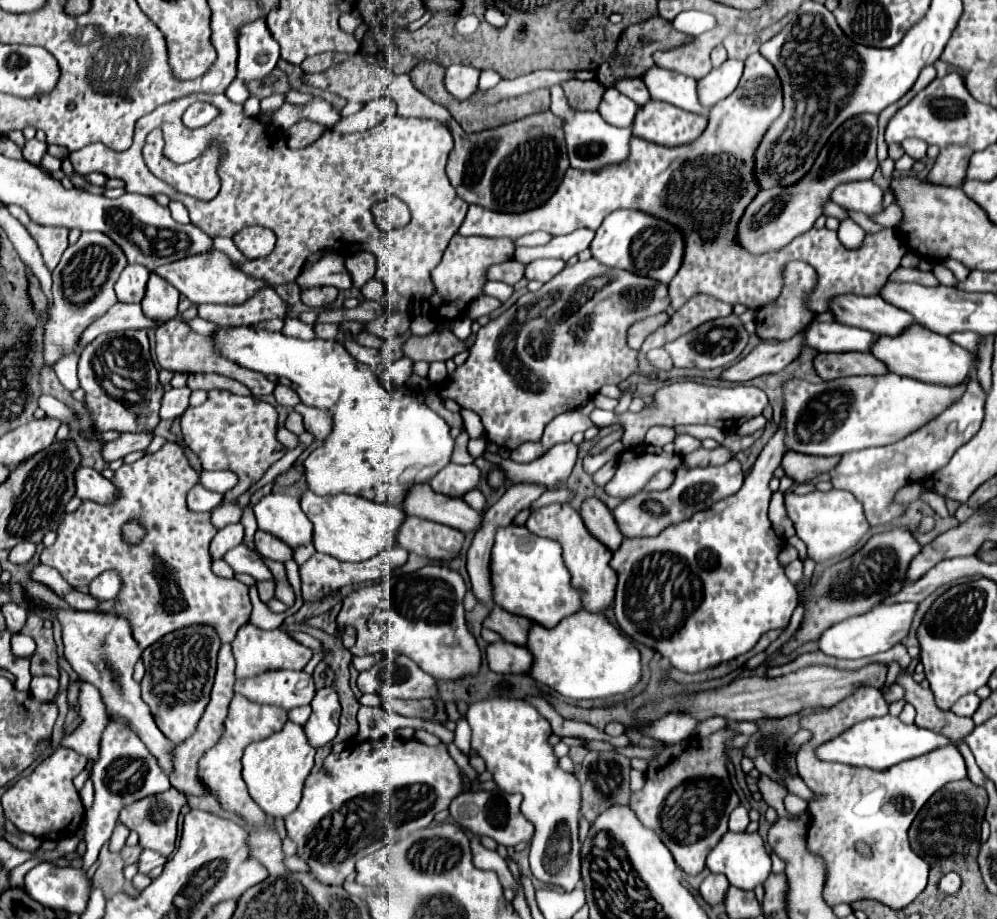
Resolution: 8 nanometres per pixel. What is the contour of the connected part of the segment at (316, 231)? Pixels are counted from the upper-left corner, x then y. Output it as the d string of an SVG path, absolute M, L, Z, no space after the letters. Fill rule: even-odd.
M200 92L200 94L188 94L184 98L178 98L176 102L166 102L164 106L158 106L154 112L142 116L135 124L134 140L146 140L148 132L152 132L154 128L160 128L166 140L164 154L172 162L178 162L178 164L198 158L210 146L214 146L214 142L216 146L222 148L222 158L218 164L222 188L218 196L202 204L186 204L186 208L190 212L192 224L198 226L202 232L206 232L210 238L234 236L238 230L246 226L264 226L276 234L278 256L270 256L270 266L262 270L244 270L244 274L252 274L252 278L268 278L268 282L272 282L272 288L276 288L280 284L294 282L300 276L302 266L306 264L308 256L320 248L334 250L340 254L352 254L360 248L362 250L370 248L370 252L378 260L378 272L376 272L378 280L382 280L388 288L394 288L404 298L430 298L434 294L430 272L440 262L450 238L460 228L468 210L466 204L456 196L456 190L452 188L444 172L448 152L452 150L452 136L448 128L434 120L388 116L384 122L380 122L378 126L366 132L336 134L328 130L322 138L318 138L308 148L292 150L286 144L284 132L280 132L280 128L269 126L270 124L260 122L257 117L246 116L243 105L230 102L224 94ZM196 100L210 100L210 104L218 106L222 114L210 124L192 130L182 124L182 114ZM224 108L232 108L232 122L224 122ZM386 196L400 198L410 208L410 214L412 214L412 220L408 222L408 226L396 228L388 234L388 242L390 242L388 246L382 244L380 240L382 232L378 230L370 212L372 204L380 202Z

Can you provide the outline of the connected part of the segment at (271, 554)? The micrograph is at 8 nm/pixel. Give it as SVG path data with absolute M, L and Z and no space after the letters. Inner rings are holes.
M262 530L256 532L254 536L254 546L256 546L256 552L262 554L264 558L268 560L274 560L274 562L288 562L294 558L294 552L288 544L280 542L278 538L274 538L272 534L266 534Z

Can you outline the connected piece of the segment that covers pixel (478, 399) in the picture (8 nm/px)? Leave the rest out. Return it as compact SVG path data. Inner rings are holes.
M594 258L576 262L574 266L566 266L538 292L526 292L504 314L482 326L468 360L448 376L448 384L440 390L440 396L474 410L482 418L486 436L498 446L514 450L524 442L538 442L546 424L558 414L576 410L584 398L592 398L604 384L618 384L636 372L638 352L628 348L626 330L636 320L664 312L668 306L668 288L660 282L602 266Z

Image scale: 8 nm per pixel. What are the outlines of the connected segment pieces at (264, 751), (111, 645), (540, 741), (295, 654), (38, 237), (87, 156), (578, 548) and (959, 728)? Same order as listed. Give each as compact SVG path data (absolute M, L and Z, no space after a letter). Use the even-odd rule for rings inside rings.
M286 720L284 728L276 734L248 744L242 756L242 778L248 786L252 800L270 816L284 818L296 810L302 798L302 786L314 766L314 748L308 746L308 738L300 724Z
M56 608L52 614L58 618L62 626L64 658L76 672L78 680L90 682L100 690L102 702L108 710L108 718L112 722L124 722L126 726L130 726L146 744L150 754L158 760L166 776L170 776L174 772L172 752L176 744L168 742L168 738L164 738L164 734L158 730L146 702L140 698L140 684L132 678L134 664L140 658L142 650L132 638L128 618L118 616L114 612L96 612L96 610L84 612L84 610L72 610L72 608Z
M500 696L472 702L466 720L472 728L472 750L484 758L496 786L508 794L520 792L524 796L522 814L536 828L530 842L532 874L540 882L562 886L566 892L574 890L580 882L580 782L576 774L558 766L554 748L548 742L550 722L528 702Z
M246 622L238 630L238 634L232 642L232 652L236 658L236 678L254 676L254 674L260 674L264 670L276 670L276 668L302 670L312 656L310 648L294 642L286 632L280 632L278 628L276 630L262 630L258 626L254 626L252 622Z
M14 204L8 206L8 212L14 218L18 218L22 222L22 226L30 232L30 236L36 240L36 244L38 244L38 248L42 252L44 264L52 272L58 266L62 252L68 248L68 230L66 228L52 228L52 226L34 224L28 218L28 214L20 206L14 206Z
M90 144L90 146L84 146L82 150L76 150L76 152L70 152L70 162L74 166L74 170L78 174L90 174L90 172L102 172L106 174L108 178L122 178L126 182L126 192L136 192L136 194L146 194L146 196L152 196L156 192L162 192L166 196L170 196L170 200L180 200L186 204L186 196L180 194L178 190L174 190L170 184L162 182L160 178L156 178L144 164L144 158L142 158L142 146L144 144L132 144L132 148L124 150L124 152L114 152L110 148L106 148L104 144Z
M548 504L544 508L532 510L526 528L536 536L554 538L562 544L562 558L572 574L572 584L584 590L584 610L600 612L612 604L616 588L616 572L610 568L612 552L588 532L588 528L582 522L582 516L570 504Z
M900 670L896 676L896 684L900 684L906 690L904 700L916 708L916 726L934 730L952 740L956 740L956 738L960 740L974 730L972 718L956 716L952 712L944 712L944 710L936 708L932 692L924 690L918 682L914 682L910 672Z

